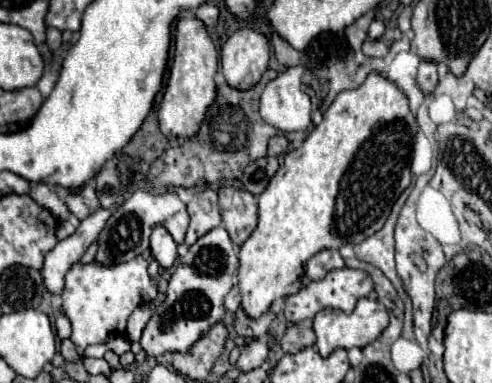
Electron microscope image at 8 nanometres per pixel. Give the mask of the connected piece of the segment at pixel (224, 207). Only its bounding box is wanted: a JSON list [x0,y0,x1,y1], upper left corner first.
[218,187,258,247]

